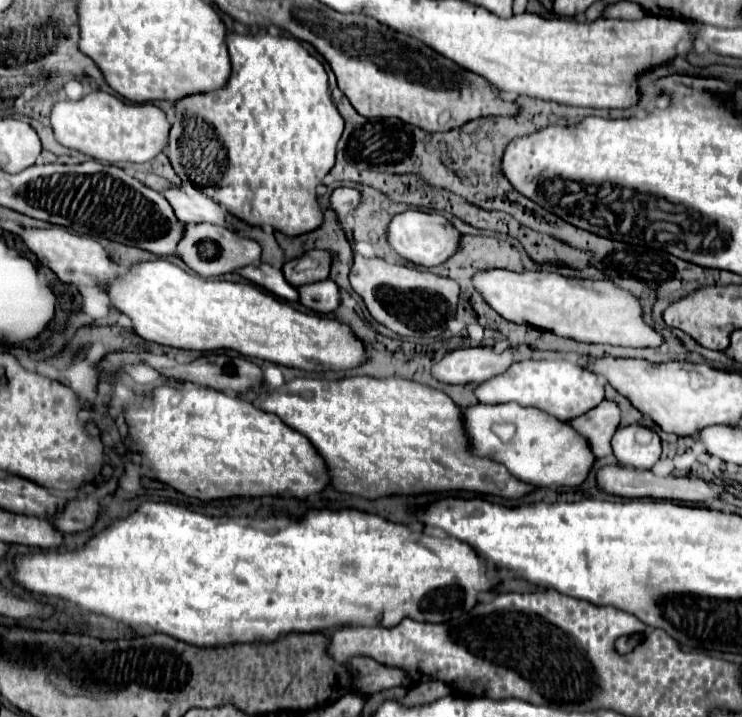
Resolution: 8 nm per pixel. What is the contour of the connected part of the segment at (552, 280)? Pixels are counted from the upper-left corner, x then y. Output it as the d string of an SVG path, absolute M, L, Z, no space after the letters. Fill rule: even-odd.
M507 269L477 271L471 281L483 301L513 323L533 325L585 343L621 347L657 347L663 343L661 335L643 323L639 301L609 281L585 281L545 271L511 273Z

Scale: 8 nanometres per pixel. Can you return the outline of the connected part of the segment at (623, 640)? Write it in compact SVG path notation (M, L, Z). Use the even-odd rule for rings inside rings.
M619 637L619 639L615 641L615 651L617 651L619 655L629 653L629 651L633 651L633 647L635 647L637 643L639 643L637 637Z

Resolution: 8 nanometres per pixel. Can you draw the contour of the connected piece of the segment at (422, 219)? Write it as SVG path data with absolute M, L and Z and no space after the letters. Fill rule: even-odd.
M413 209L395 215L387 225L387 243L395 249L395 253L415 265L425 267L433 267L447 261L457 251L459 237L459 231L449 221L445 221L445 217Z

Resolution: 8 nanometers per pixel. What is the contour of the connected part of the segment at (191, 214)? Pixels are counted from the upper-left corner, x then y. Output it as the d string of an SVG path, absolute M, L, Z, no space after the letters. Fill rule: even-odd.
M169 189L163 195L171 203L171 207L181 223L227 225L225 209L219 203L215 203L211 197L203 195L199 189L193 189L193 191Z

